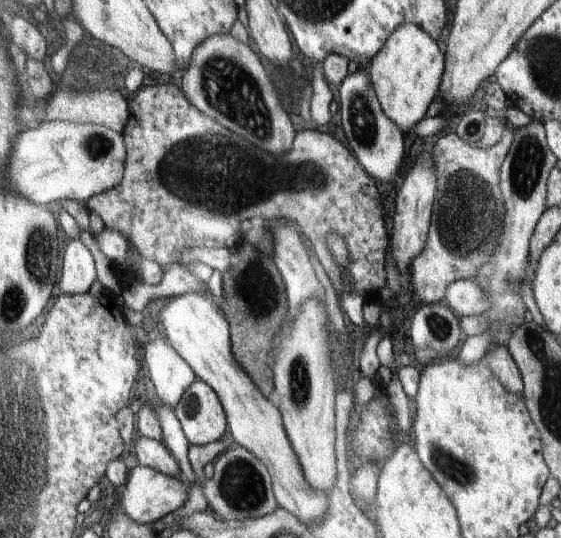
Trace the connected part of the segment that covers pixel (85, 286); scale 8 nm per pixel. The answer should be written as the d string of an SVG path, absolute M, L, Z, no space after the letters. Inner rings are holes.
M70 238L62 261L62 277L58 282L62 293L87 294L96 283L96 263L80 238Z

